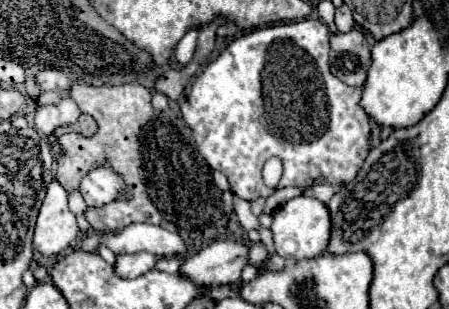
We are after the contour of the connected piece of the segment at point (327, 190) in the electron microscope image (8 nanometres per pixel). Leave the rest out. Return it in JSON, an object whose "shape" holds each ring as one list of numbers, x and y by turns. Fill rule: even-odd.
{"shape":[[340,183,340,185,312,185,312,187,308,187,304,193,310,195,310,197,320,199,320,201,324,201,324,203,328,203,328,201,332,199,332,195,338,193,340,189,344,189,344,183]]}

